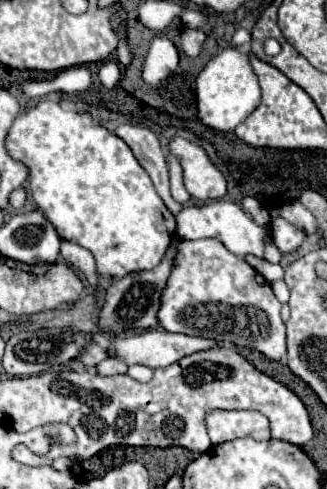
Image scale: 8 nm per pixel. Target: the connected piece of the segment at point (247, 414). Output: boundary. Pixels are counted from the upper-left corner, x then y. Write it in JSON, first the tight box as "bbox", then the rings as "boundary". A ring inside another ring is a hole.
{"bbox":[205,411,269,445],"boundary":[[[211,411],[205,419],[213,445],[237,439],[269,439],[269,419],[259,411]]]}

